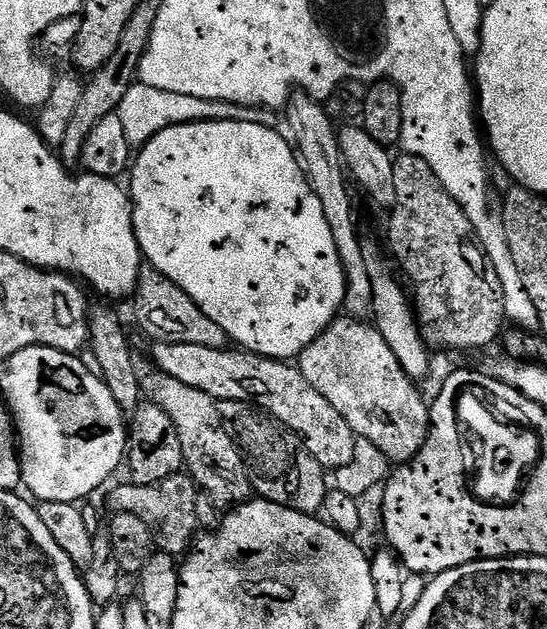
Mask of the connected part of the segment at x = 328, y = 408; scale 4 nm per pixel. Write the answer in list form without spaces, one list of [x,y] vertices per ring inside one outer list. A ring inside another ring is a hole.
[[[157,342],[152,345],[153,356],[157,359],[156,371],[166,372],[171,378],[203,390],[215,401],[234,400],[251,404],[275,417],[283,426],[297,433],[305,441],[307,449],[326,470],[336,470],[347,466],[355,458],[358,437],[347,426],[343,414],[303,378],[300,367],[284,360],[273,360],[270,356],[257,356],[244,350],[224,350],[209,346],[190,344],[166,344]]]

